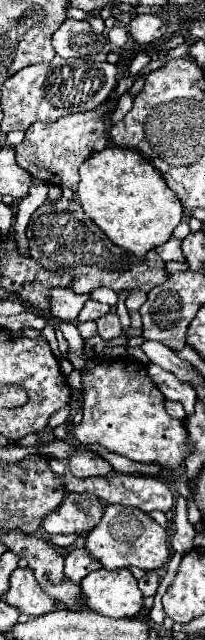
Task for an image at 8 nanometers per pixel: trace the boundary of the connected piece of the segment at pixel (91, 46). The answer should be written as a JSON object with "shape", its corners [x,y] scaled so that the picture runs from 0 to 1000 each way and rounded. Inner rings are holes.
{"shape":[[[327,28],[259,53],[259,75],[298,91],[405,91],[512,97],[541,81],[522,53],[463,53],[424,31]]]}

